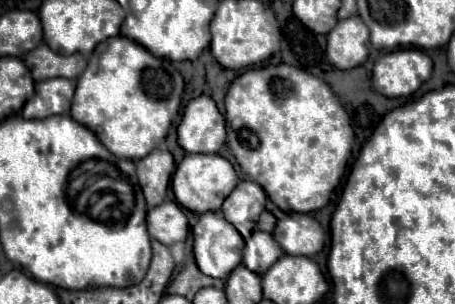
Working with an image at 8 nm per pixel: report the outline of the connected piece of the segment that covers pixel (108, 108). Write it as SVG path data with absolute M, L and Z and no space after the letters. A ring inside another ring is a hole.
M119 35L95 47L87 69L77 79L71 117L87 125L117 157L137 161L165 141L171 121L179 113L181 95L183 77L171 61L165 59L163 89L163 59L151 55L143 45Z

